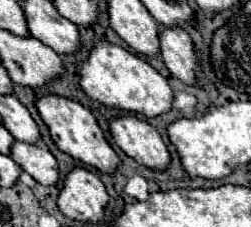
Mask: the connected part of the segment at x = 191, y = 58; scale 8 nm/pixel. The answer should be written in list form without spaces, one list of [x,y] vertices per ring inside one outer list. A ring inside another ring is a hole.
[[[182,27],[160,33],[162,59],[168,71],[186,85],[196,83],[196,51],[190,35]]]

